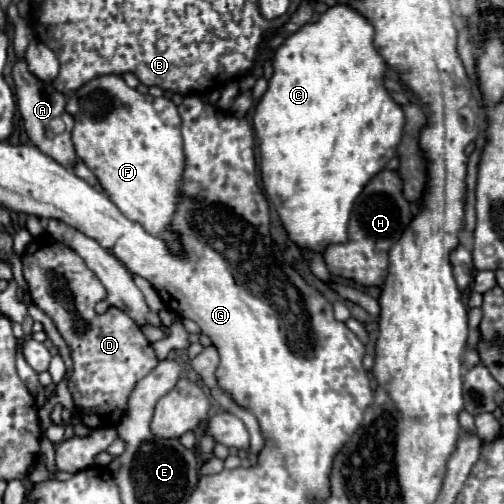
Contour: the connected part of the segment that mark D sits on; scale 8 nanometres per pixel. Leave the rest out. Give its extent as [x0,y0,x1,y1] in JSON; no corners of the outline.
[22,236,158,430]

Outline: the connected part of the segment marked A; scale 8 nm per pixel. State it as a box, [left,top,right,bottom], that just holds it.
[12,60,78,168]

